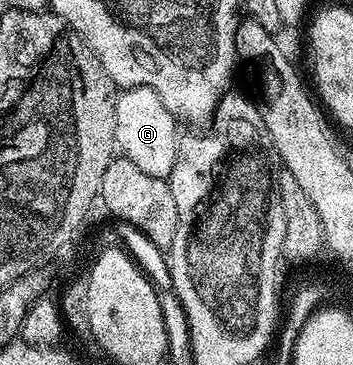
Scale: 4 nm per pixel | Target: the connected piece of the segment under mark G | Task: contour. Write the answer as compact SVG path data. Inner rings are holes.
M151 87L127 88L119 93L116 104L115 145L124 156L144 171L144 174L169 179L180 139L176 126L177 119Z

